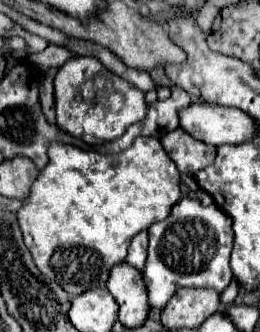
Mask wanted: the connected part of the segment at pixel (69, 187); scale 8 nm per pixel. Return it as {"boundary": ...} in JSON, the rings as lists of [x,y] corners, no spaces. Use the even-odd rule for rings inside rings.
{"boundary":[[[135,138],[133,144],[119,154],[101,154],[95,150],[67,146],[63,142],[51,142],[49,162],[43,170],[39,170],[27,202],[23,202],[17,210],[17,220],[23,232],[23,242],[39,272],[61,284],[67,294],[77,296],[85,290],[105,286],[109,268],[115,266],[115,262],[125,260],[129,238],[149,228],[153,222],[167,218],[169,208],[173,208],[179,196],[179,170],[167,158],[157,138]]]}

